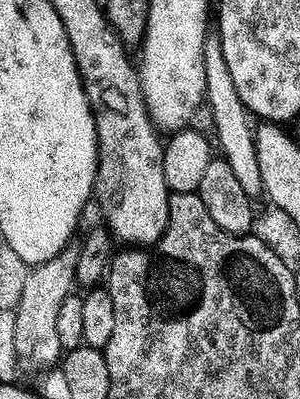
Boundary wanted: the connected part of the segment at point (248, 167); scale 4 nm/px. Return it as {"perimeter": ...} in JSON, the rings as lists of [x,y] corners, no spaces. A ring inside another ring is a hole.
{"perimeter":[[[211,31],[206,34],[204,41],[204,73],[206,104],[212,111],[214,134],[221,145],[220,152],[224,159],[231,165],[231,171],[235,171],[235,179],[239,179],[239,187],[250,199],[262,196],[261,176],[259,175],[259,163],[256,162],[256,147],[254,145],[254,130],[249,127],[249,113],[242,100],[239,99],[235,83],[231,80],[231,73],[227,68],[223,57],[221,34]]]}

